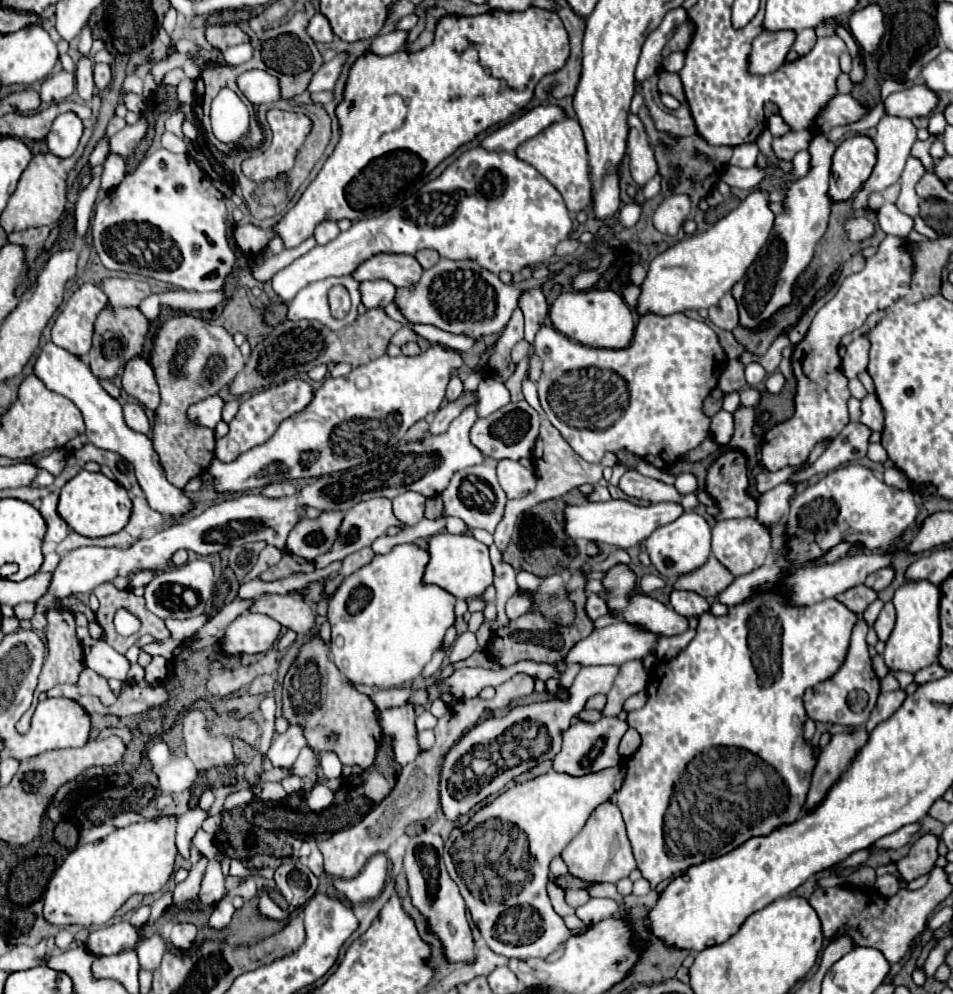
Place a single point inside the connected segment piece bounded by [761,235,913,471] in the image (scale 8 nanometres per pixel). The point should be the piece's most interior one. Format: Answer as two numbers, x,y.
821,400

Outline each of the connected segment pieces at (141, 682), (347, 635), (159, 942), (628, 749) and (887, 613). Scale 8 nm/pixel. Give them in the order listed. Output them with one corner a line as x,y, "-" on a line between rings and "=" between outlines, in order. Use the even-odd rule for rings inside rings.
137,662
131,665
127,674
127,680
135,683
135,685
139,685
139,687
149,687
151,685
149,681
145,681
145,669
=
397,545
391,553
375,555
373,561
353,575
345,577
343,583
329,599
327,619
331,623
331,655
339,671
353,683
353,685
369,685
377,689
401,687
411,683
415,677
421,675
423,667
431,661
433,651
441,645
447,627
455,623
455,597
437,585
423,585
421,577
429,555
425,549
417,545
-
355,591
363,591
361,595
367,597
367,605
361,611
349,611
351,597
=
153,935
153,937
145,939
136,950
137,955
139,955
140,967
155,971
161,963
161,957
163,957
165,949
167,949
167,945
159,935
=
630,727
619,744
618,747
619,755
621,757
631,757
631,755
633,755
633,753
637,751
637,747
639,747
640,744
641,744
640,735
635,729
=
885,603
885,607
881,609
881,613
879,613
879,617
873,625
873,629
877,631
879,641
887,641
893,627
895,627
895,607
891,603

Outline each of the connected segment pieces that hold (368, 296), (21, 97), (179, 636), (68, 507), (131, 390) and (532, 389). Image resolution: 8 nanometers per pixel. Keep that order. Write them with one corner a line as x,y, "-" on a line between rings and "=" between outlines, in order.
363,281
361,283
361,301
367,309
373,307
387,307
393,303
393,297
397,293
397,287
389,281
=
25,89
25,91
19,91
19,93
11,93
5,99
5,103
13,105
17,111
35,111
41,105
39,93
33,91
33,89
=
199,615
199,617
193,617
193,619
185,619
185,621
167,619
165,625
171,631
171,637
173,639
185,641
185,639
189,639
191,635
195,635
205,625
205,615
=
83,469
63,485
57,511
79,535
105,537
121,531
127,525
131,515
131,499
119,483
107,479
103,473
89,473
=
135,357
129,360
121,379
122,389
127,394
143,403
147,409
157,409
160,403
159,387
155,381
153,367
149,365
149,359
=
529,379
523,381
523,395
525,395
525,401
527,401
533,409
537,409
537,413
543,413
541,405
539,405
539,399
537,399
537,385
535,385
533,381
529,381

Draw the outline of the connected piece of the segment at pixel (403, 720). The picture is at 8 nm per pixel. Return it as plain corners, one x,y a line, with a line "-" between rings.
405,703
395,709
381,711
381,727
385,735
393,735
393,749
395,761
401,765
411,763
419,755
417,745
417,727
415,727
415,709
413,705

